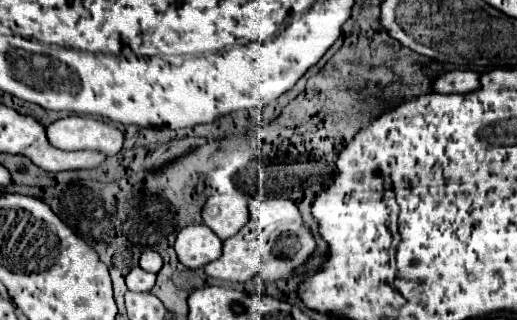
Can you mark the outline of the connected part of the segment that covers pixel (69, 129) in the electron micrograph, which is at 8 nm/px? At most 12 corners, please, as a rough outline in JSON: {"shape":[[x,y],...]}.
{"shape":[[68,116],[46,136],[62,150],[114,156],[122,132],[96,118]]}

